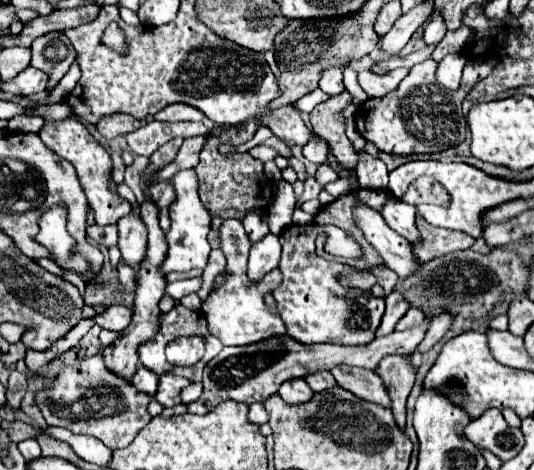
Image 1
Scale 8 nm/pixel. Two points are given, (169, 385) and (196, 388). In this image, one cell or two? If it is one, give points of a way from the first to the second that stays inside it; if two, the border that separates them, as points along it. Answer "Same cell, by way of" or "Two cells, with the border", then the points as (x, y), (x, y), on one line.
Two cells, with the border (182, 403), (180, 396), (181, 391), (185, 387), (188, 387), (190, 385), (190, 382)

